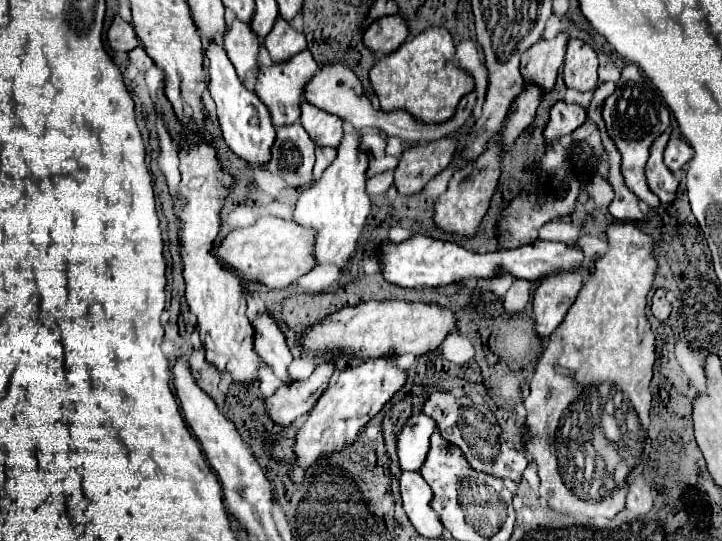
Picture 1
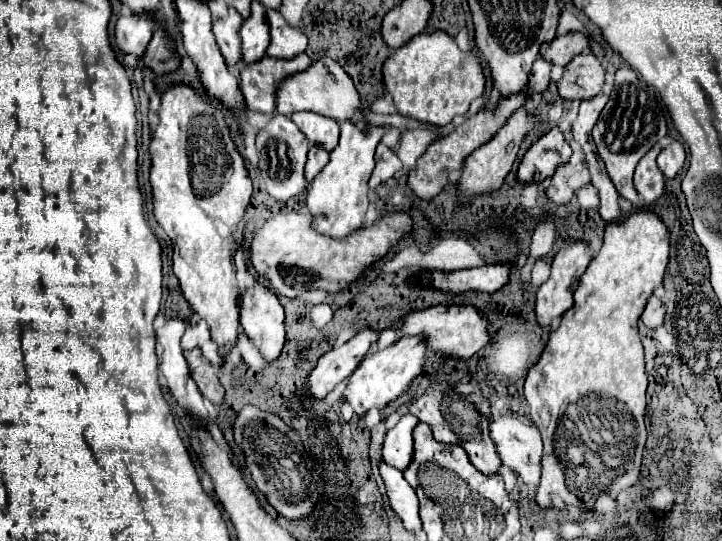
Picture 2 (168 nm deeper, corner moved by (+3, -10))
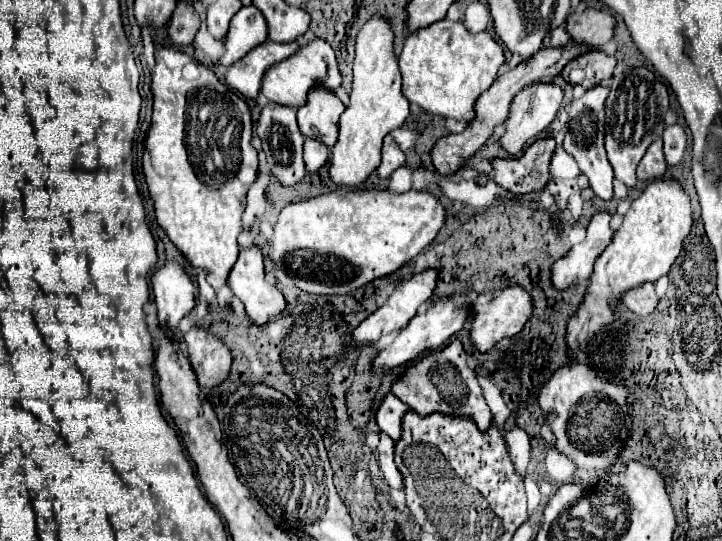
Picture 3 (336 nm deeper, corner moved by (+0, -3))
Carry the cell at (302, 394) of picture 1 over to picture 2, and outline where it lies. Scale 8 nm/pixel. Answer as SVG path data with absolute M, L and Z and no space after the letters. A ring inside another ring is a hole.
M363 327L351 341L327 351L309 375L309 393L317 399L323 399L339 381L343 381L359 367L361 359L365 357L369 347L377 343L377 339L379 331Z

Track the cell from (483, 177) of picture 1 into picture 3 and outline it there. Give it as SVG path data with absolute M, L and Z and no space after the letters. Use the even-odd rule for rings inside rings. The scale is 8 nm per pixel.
M530 84L522 92L518 92L514 102L512 102L512 106L510 106L510 116L506 120L506 130L498 138L502 150L506 150L512 156L520 154L524 144L530 138L534 138L536 134L540 134L544 128L548 128L548 124L554 120L554 116L556 116L556 112L560 108L562 96L564 94L556 84Z

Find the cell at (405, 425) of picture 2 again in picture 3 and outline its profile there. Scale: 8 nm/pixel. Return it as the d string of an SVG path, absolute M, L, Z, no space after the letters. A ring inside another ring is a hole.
M386 394L384 402L380 404L380 408L376 410L376 422L380 426L382 432L386 432L394 442L400 440L400 432L402 432L402 418L408 412L408 404L404 404L400 398Z

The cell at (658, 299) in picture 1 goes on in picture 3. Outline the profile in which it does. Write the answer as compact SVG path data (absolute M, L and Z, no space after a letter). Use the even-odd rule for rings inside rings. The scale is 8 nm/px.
M642 284L622 296L622 304L626 304L638 316L650 316L658 306L658 296L654 292L654 284Z

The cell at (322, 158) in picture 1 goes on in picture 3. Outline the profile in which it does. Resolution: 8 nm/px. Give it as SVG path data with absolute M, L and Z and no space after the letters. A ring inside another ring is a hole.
M320 140L304 142L304 162L308 172L316 172L328 160L328 146L320 144Z

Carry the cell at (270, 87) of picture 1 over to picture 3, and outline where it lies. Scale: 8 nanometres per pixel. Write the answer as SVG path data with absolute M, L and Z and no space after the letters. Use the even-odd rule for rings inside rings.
M266 40L264 44L250 50L244 58L240 58L240 62L234 62L230 66L230 72L226 76L226 84L236 94L240 94L248 100L256 100L260 94L260 86L262 86L262 78L264 78L266 70L272 68L274 64L286 60L288 56L296 54L298 50L300 50L298 42L276 44L276 42Z

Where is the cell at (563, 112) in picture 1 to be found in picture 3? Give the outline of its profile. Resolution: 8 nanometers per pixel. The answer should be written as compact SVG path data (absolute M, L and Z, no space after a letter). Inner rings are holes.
M554 138L536 140L516 160L492 160L494 172L490 178L514 194L544 190L550 180L550 160L554 150Z

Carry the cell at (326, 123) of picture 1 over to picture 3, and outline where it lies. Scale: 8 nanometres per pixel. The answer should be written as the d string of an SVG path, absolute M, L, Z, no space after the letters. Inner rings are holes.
M314 88L308 94L304 106L298 108L298 126L306 138L334 146L338 140L338 118L344 112L344 104L332 92Z

